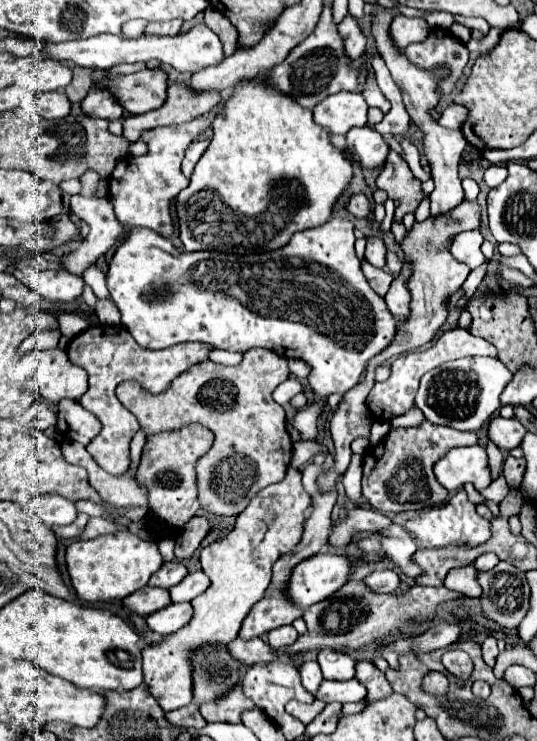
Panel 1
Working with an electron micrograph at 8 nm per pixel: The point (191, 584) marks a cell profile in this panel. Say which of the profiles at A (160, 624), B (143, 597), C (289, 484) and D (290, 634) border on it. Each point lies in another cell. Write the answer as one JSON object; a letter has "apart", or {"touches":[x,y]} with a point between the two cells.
{"A":{"touches":[182,601]},"B":{"touches":[169,596]},"C":{"touches":[207,588]},"D":"apart"}

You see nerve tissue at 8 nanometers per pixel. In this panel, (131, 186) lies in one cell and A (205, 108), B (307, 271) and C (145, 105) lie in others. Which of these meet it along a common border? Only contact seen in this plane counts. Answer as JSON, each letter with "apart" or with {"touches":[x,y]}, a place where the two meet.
{"A":{"touches":[173,124]},"B":{"touches":[149,229]},"C":"apart"}

